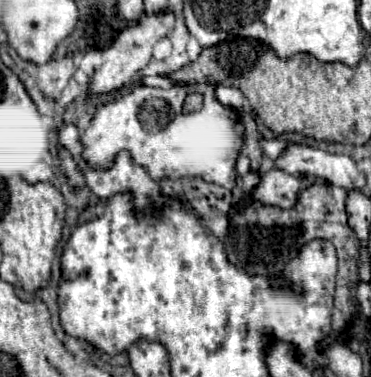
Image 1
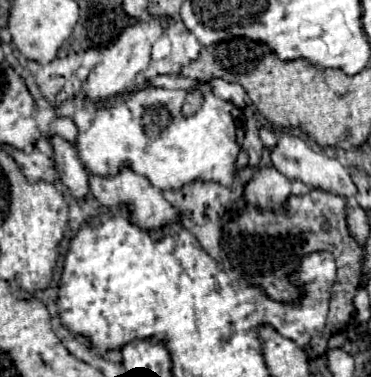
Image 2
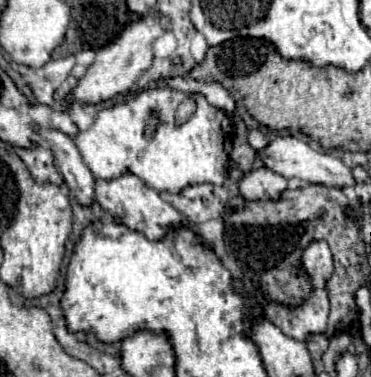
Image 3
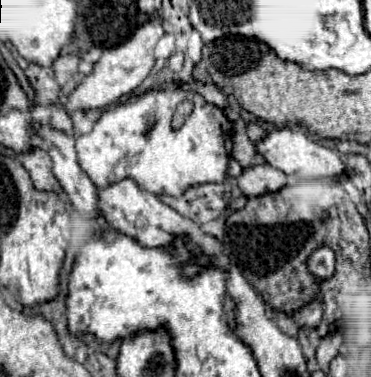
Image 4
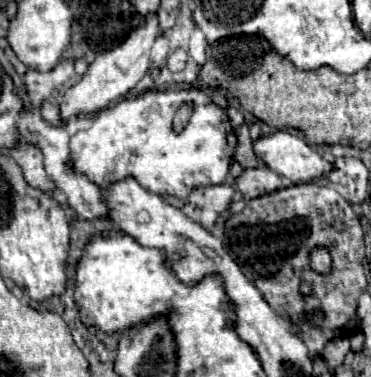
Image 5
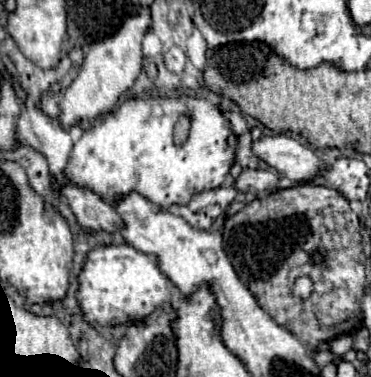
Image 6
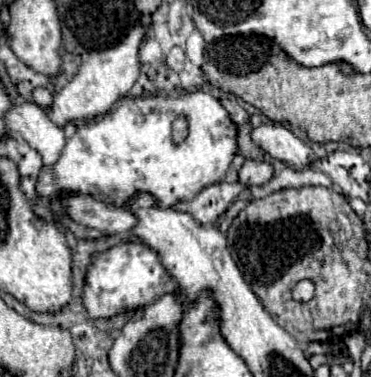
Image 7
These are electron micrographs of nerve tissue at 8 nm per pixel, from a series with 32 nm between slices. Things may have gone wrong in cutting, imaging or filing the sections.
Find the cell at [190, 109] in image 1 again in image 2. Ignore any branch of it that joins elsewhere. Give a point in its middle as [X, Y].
[193, 103]

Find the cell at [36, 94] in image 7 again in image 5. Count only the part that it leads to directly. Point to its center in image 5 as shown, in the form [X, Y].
[50, 112]

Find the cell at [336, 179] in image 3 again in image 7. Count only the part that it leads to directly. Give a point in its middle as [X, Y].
[281, 145]

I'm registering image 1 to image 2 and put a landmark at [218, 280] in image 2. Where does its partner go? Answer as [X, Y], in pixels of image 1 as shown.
[221, 275]

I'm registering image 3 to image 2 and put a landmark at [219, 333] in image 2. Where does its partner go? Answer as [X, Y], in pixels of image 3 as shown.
[219, 335]

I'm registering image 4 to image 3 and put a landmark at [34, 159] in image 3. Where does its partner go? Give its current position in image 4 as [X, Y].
[36, 165]

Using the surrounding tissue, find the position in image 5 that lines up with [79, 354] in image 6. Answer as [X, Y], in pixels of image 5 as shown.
[82, 355]

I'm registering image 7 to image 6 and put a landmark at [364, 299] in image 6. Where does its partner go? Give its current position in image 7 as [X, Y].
[361, 304]

